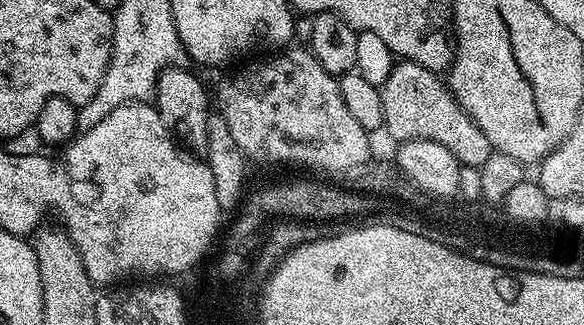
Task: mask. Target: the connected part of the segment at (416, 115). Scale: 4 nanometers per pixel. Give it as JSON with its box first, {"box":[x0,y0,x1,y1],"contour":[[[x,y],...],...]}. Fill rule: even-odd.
{"box":[381,60,495,166],"contour":[[[404,60],[394,65],[391,76],[381,86],[383,100],[384,133],[397,138],[398,143],[411,140],[435,140],[443,144],[451,156],[455,156],[463,166],[487,164],[487,156],[495,153],[493,145],[483,136],[479,124],[463,112],[457,97],[449,91],[440,73],[423,68],[414,62]]]}

